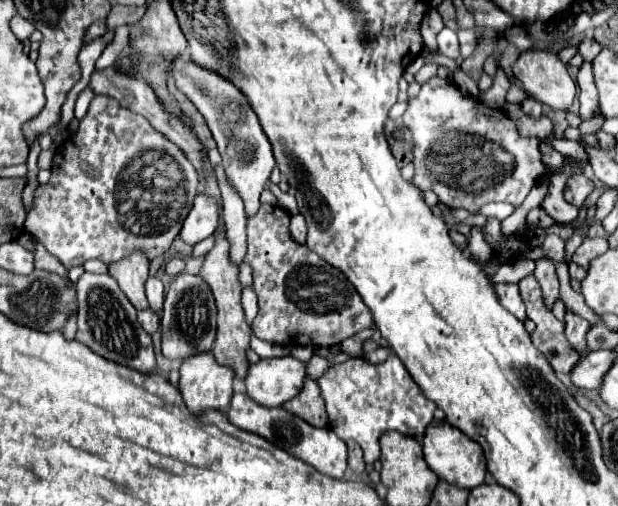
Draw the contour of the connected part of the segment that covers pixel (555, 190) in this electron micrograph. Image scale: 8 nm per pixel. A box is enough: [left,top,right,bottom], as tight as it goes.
[542,165,578,223]

